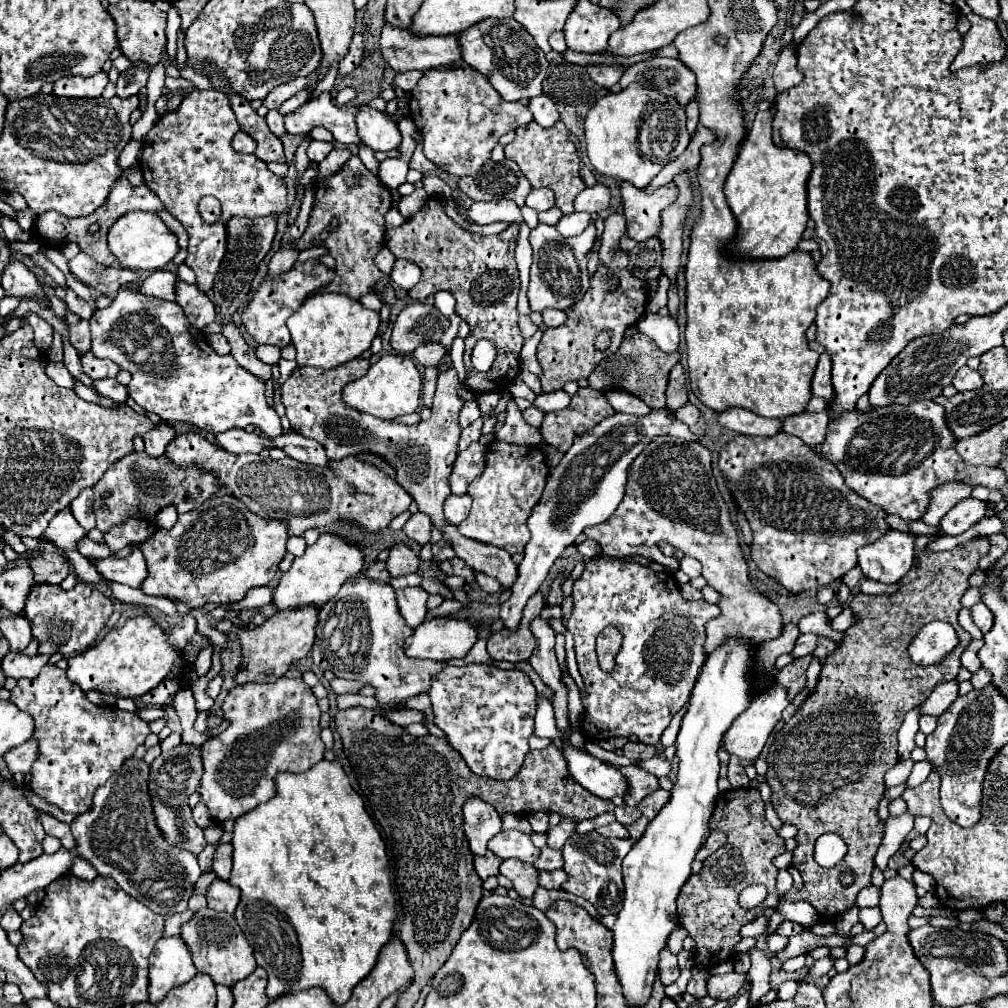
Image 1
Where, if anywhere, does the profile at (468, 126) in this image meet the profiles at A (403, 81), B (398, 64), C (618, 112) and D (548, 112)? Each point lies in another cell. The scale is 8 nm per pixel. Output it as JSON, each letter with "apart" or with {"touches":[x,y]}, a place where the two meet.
{"A":{"touches":[416,83]},"B":{"touches":[436,68]},"C":"apart","D":{"touches":[530,112]}}

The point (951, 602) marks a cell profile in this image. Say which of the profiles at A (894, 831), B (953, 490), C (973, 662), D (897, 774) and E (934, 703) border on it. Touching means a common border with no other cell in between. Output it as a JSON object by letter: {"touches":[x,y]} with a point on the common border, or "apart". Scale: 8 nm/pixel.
{"A":{"touches":[880,844]},"B":"apart","C":{"touches":[963,652]},"D":{"touches":[885,772]},"E":{"touches":[934,689]}}

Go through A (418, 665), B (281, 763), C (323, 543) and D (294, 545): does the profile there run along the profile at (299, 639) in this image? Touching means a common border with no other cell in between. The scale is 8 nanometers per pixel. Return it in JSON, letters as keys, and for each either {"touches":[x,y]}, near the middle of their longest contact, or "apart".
{"A":{"touches":[315,630]},"B":{"touches":[260,682]},"C":{"touches":[299,606]},"D":"apart"}

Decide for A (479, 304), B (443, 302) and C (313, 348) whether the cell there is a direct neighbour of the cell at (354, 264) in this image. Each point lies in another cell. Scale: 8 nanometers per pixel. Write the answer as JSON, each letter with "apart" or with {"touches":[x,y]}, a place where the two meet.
{"A":{"touches":[384,237]},"B":"apart","C":{"touches":[340,293]}}

